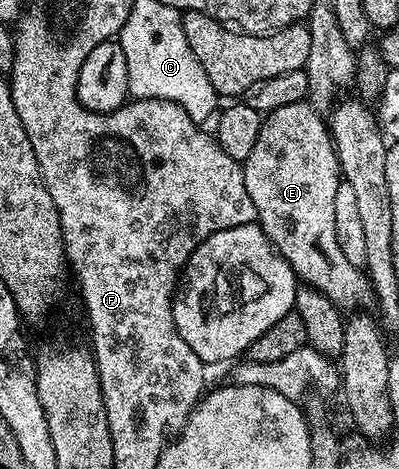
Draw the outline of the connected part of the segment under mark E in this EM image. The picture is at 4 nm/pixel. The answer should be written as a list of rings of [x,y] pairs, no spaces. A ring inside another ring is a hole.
[[[306,100],[277,107],[264,116],[261,135],[257,135],[253,151],[241,164],[257,224],[275,246],[275,252],[291,264],[296,278],[321,291],[341,311],[372,304],[373,290],[366,272],[345,259],[337,239],[335,208],[341,174],[324,114]]]

